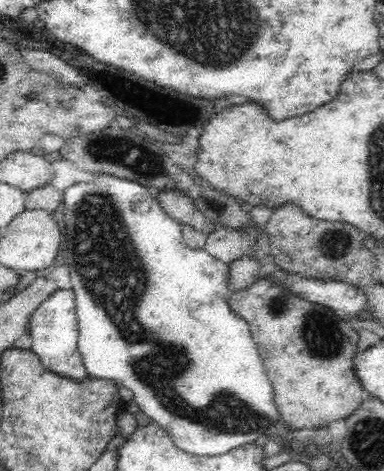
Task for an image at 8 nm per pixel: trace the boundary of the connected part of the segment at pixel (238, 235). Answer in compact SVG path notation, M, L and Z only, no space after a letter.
M217 227L207 235L205 251L227 265L252 252L254 239L246 231Z

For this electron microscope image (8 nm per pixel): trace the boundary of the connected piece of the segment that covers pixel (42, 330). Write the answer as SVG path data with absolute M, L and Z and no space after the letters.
M58 289L50 294L34 312L30 320L32 352L38 356L46 370L72 380L84 380L87 370L78 351L79 326L77 321L75 294L73 289Z

